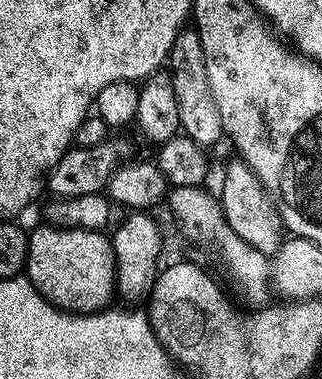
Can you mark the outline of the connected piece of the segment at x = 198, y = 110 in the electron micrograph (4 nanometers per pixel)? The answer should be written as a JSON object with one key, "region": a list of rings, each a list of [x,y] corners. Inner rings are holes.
{"region":[[[194,27],[182,28],[175,37],[169,53],[168,67],[175,98],[178,100],[179,121],[183,134],[202,146],[211,147],[218,139],[223,138],[223,129],[221,116],[218,114],[218,107],[206,76],[205,52],[202,51],[200,33]]]}

